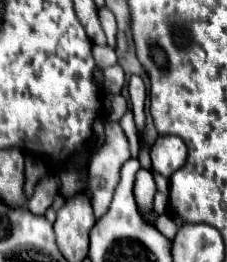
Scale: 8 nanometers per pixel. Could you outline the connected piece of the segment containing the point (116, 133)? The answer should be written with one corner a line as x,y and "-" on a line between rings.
106,121
105,135
104,145
90,157
88,163
88,189
92,193
92,207
96,217
106,213
118,185
122,161
130,159
128,139
118,123

